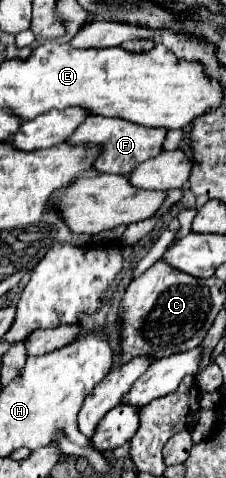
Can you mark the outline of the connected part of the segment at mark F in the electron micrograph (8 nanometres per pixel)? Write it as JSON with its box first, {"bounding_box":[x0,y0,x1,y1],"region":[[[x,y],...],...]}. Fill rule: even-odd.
{"bounding_box":[67,116,167,176],"region":[[[89,116],[89,120],[85,120],[81,124],[81,128],[77,128],[77,132],[73,132],[73,136],[67,142],[69,144],[87,144],[87,142],[101,144],[103,146],[103,154],[97,158],[95,168],[99,172],[127,176],[141,162],[161,154],[165,136],[167,136],[165,128],[145,128],[145,126],[133,124],[129,120],[117,120],[117,118],[105,118],[105,116]]]}

